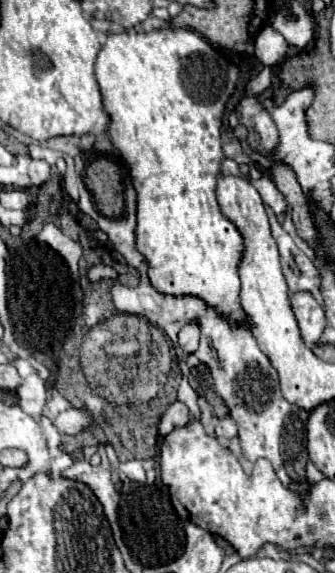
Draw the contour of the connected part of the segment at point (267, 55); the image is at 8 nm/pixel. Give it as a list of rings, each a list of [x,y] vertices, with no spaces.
[[[265,24],[261,32],[255,36],[255,56],[265,66],[275,66],[285,58],[287,42],[285,38],[271,28],[271,24]]]

